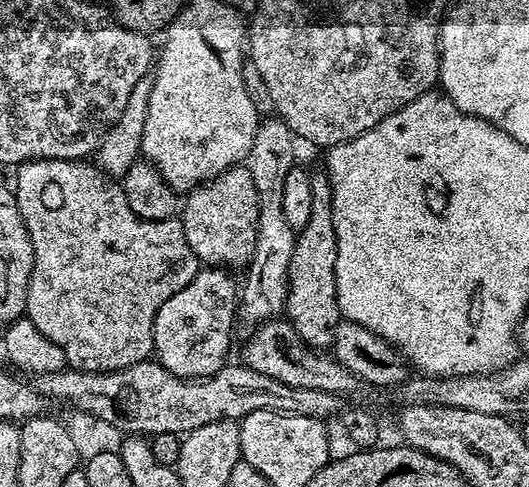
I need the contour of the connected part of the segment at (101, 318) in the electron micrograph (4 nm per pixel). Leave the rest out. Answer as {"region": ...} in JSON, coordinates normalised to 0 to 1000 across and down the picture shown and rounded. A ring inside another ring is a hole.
{"region":[[[163,326],[53,331],[32,341],[30,355],[36,437],[66,520],[47,649],[121,721],[127,752],[155,766],[210,766],[278,739],[291,721],[295,639],[333,598],[348,598],[378,550],[374,526],[348,491],[342,452],[265,450],[242,425],[229,378]]]}

